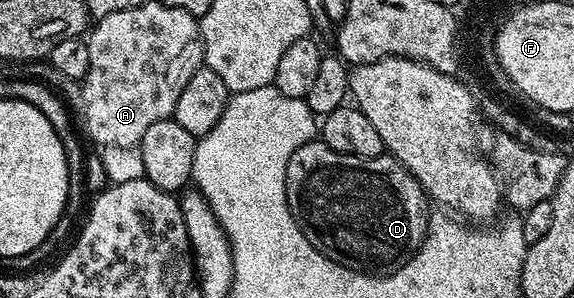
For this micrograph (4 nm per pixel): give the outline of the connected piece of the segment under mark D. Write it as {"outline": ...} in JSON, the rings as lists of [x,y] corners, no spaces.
{"outline":[[[321,140],[306,142],[293,152],[293,156],[289,156],[289,164],[285,168],[285,188],[289,208],[309,244],[313,244],[317,252],[329,256],[329,260],[350,270],[380,276],[391,274],[401,269],[419,251],[419,245],[427,234],[429,199],[419,181],[386,152],[375,158],[345,156],[341,152],[333,152],[333,148]]]}

